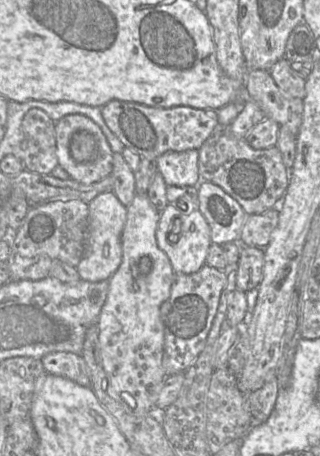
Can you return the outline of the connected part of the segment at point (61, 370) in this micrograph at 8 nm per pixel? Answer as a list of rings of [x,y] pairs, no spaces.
[[[53,352],[45,355],[41,362],[48,374],[70,379],[84,387],[91,387],[85,360],[71,352]]]

